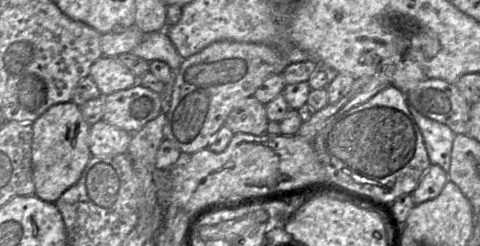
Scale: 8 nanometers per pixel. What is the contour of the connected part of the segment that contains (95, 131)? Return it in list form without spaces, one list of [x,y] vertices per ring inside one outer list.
[[[103,120],[90,126],[89,149],[92,156],[112,157],[128,154],[132,133],[117,128]]]

